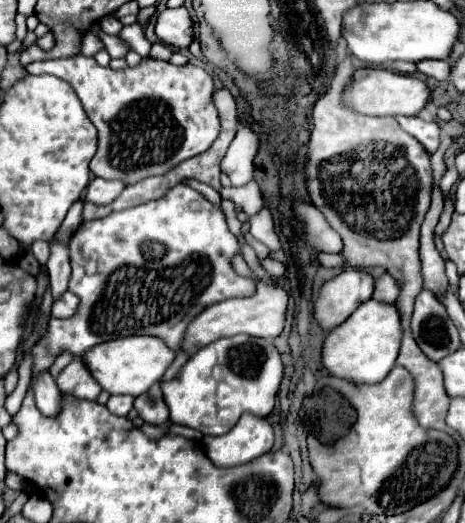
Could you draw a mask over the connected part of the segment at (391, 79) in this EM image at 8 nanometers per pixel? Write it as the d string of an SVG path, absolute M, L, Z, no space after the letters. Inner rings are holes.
M357 69L353 85L345 91L345 103L363 115L419 115L429 101L425 81L389 69Z

